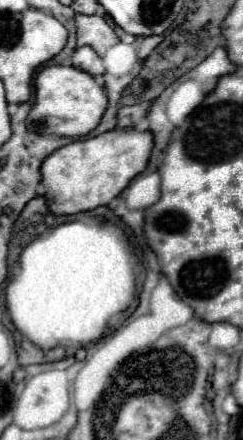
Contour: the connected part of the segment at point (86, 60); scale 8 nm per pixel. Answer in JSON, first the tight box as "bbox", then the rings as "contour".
{"bbox":[72,47,104,77],"contour":[[[78,47],[72,55],[72,65],[98,77],[104,73],[104,65],[102,59],[96,55],[96,51],[92,51],[92,47]]]}

